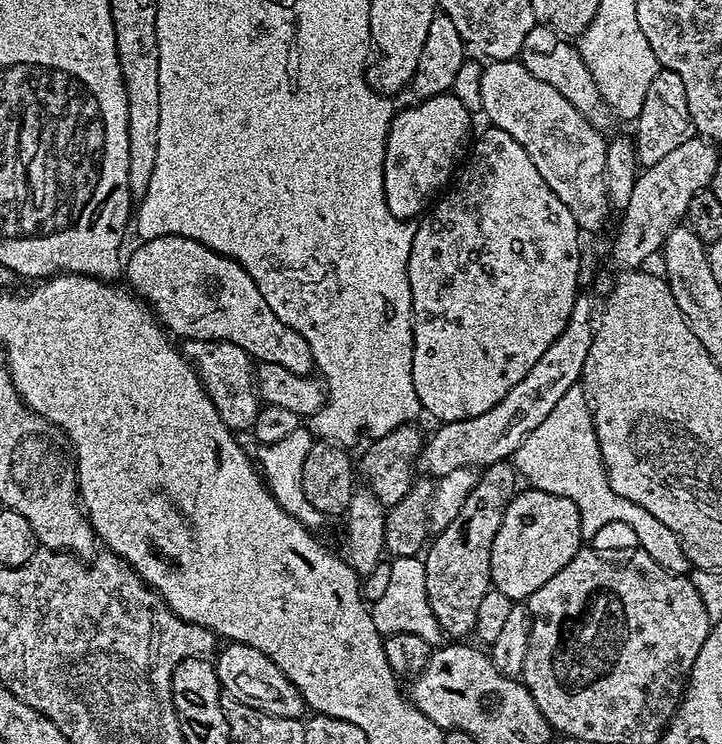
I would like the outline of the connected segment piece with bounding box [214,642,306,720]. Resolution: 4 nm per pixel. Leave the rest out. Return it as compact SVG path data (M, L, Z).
M228 642L219 649L214 663L218 682L227 695L251 702L261 712L269 712L271 716L278 718L299 720L305 715L303 712L306 712L306 705L302 694L294 686L294 682L290 682L290 678L286 678L286 674L278 670L276 663L266 654L262 654L262 650L246 644Z

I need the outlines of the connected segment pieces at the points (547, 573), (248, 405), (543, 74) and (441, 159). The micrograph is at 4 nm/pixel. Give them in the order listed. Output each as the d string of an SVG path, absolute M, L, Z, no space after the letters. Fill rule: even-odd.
M531 486L517 491L516 497L506 506L506 514L502 518L502 526L498 526L498 534L494 538L494 546L490 550L491 587L495 591L506 594L513 602L527 601L570 558L574 558L581 550L580 511L570 498L543 492Z
M184 340L182 351L202 382L210 402L214 402L222 422L226 422L233 433L247 433L262 407L256 387L253 357L242 350L242 346L234 346L234 342L225 340Z
M537 23L536 27L526 34L526 42L522 42L518 59L526 70L530 70L530 74L534 74L534 78L546 82L546 86L554 86L554 90L558 90L569 100L591 124L601 130L607 129L608 120L610 121L608 106L601 98L590 70L582 62L580 49L575 43L569 42L547 24Z
M455 94L429 96L416 103L420 104L404 108L401 112L399 109L393 115L384 155L386 206L390 206L390 214L394 214L394 218L406 221L419 217L429 203L428 195L439 193L451 176L453 179L452 160L458 159L464 143L465 148L469 143L470 109Z

